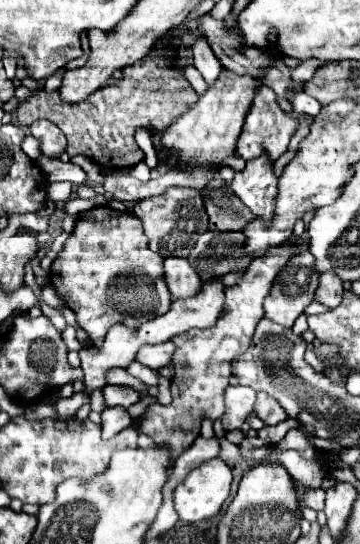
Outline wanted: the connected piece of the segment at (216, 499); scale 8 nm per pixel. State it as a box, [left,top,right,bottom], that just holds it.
[174,458,232,524]

